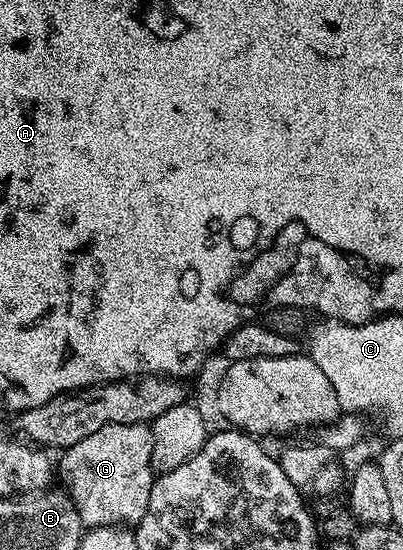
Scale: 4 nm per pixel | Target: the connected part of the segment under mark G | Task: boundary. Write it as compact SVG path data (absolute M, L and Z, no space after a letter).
M109 424L93 436L85 436L85 440L77 440L77 444L68 446L62 451L57 462L57 470L63 473L62 485L65 492L73 500L77 512L81 516L84 527L121 526L134 528L145 516L145 508L149 508L149 492L153 488L156 475L151 469L153 456L153 436L147 424Z

